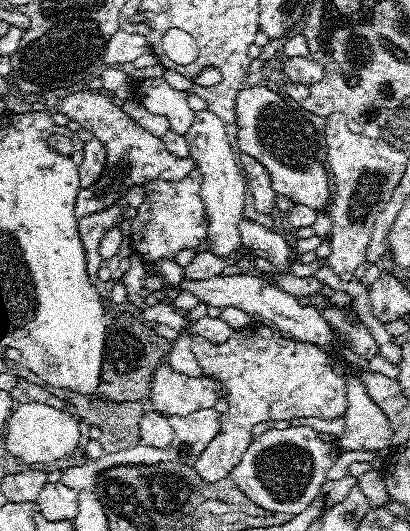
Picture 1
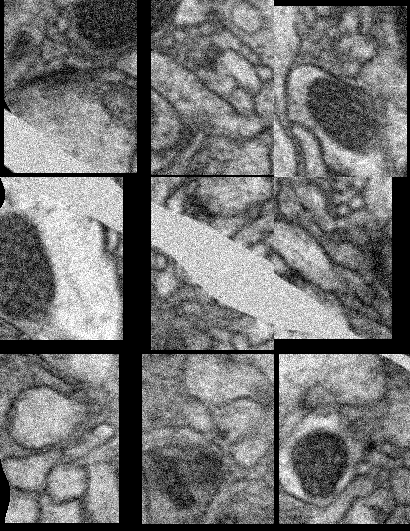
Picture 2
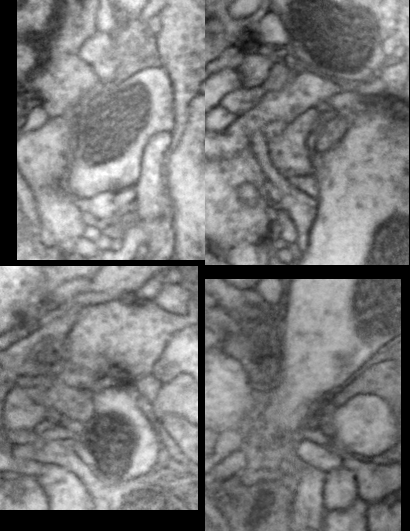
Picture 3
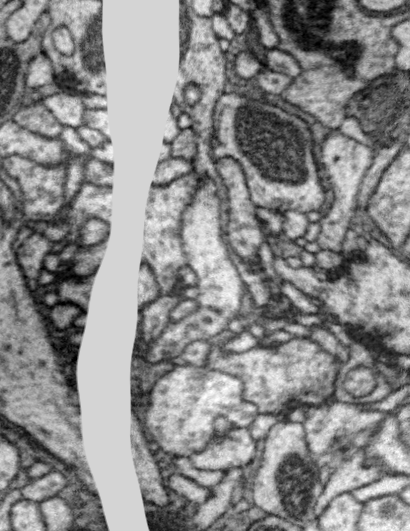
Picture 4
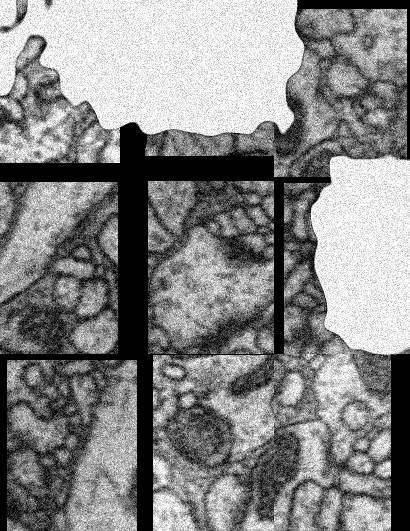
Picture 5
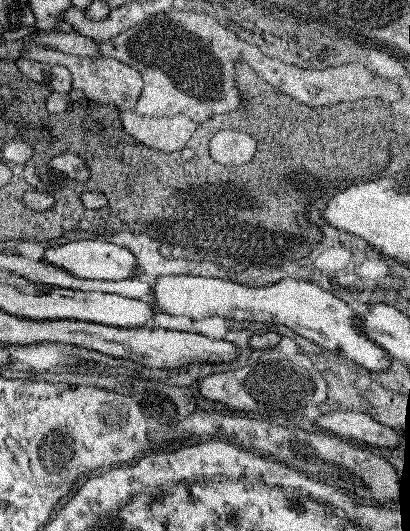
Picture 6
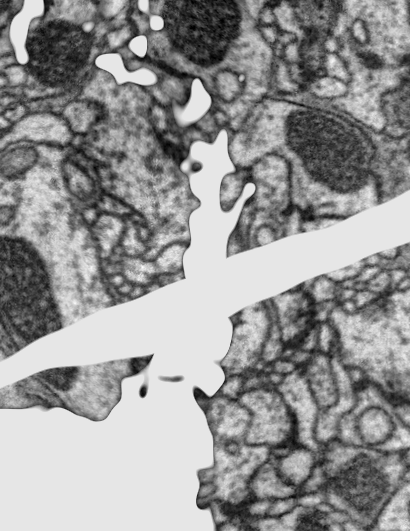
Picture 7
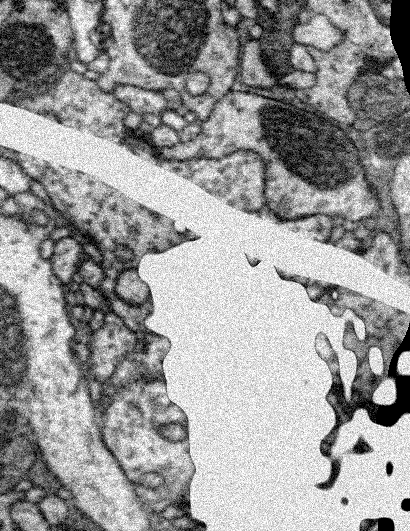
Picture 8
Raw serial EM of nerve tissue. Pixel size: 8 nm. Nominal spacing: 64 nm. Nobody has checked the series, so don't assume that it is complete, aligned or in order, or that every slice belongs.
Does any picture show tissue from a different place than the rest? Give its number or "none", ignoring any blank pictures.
6

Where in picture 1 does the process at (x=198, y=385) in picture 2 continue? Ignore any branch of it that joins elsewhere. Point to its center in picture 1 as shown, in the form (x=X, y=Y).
(x=173, y=394)

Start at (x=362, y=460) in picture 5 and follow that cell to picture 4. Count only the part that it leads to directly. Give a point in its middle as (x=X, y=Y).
(x=184, y=144)

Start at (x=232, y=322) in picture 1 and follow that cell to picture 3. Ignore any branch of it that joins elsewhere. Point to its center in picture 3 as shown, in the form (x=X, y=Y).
(x=149, y=290)

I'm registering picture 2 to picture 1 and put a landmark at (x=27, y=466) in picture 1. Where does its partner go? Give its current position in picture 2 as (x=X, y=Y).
(x=34, y=451)

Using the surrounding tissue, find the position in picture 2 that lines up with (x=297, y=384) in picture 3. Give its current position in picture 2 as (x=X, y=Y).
(x=109, y=371)

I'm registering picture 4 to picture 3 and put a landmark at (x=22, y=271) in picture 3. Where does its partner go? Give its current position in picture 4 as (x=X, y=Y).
(x=372, y=295)

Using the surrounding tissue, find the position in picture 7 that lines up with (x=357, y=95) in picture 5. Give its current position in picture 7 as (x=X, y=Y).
(x=242, y=504)

